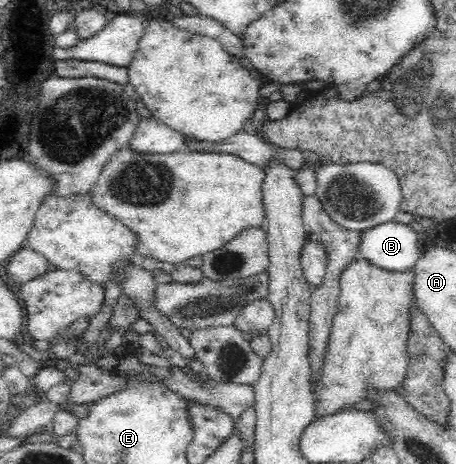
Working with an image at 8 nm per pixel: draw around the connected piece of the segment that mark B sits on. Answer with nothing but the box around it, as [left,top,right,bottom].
[359,220,417,272]

